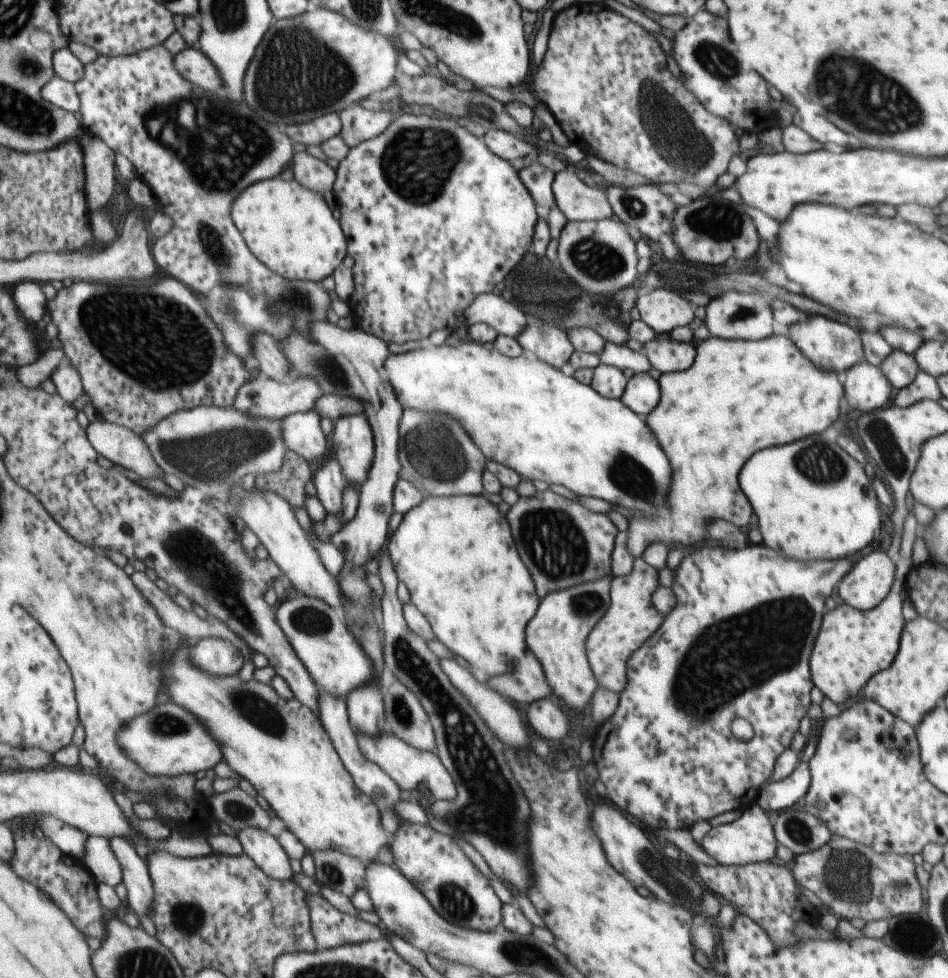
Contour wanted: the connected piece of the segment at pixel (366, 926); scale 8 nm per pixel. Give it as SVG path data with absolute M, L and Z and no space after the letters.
M308 894L307 904L311 911L311 930L321 950L343 945L381 940L386 936L383 924L371 924L358 916L349 916L337 910L323 896Z

